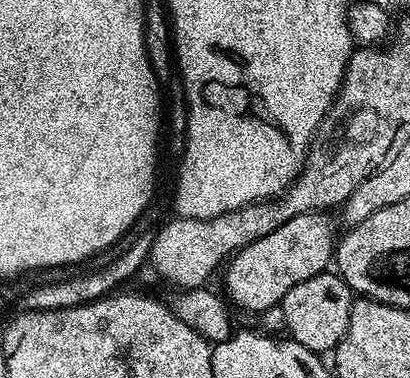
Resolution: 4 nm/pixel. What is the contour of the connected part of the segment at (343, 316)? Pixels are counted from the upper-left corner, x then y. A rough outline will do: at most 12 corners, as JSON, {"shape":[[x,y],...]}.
{"shape":[[333,270],[291,286],[279,305],[288,339],[332,353],[353,289]]}

